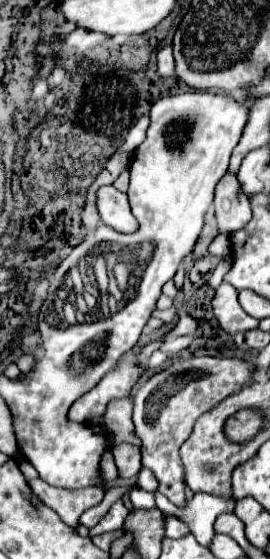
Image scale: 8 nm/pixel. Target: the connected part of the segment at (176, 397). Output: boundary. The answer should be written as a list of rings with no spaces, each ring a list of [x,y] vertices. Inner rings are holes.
[[[238,359],[198,361],[196,367],[198,369],[188,369],[184,363],[182,377],[152,375],[150,385],[142,385],[134,397],[134,425],[138,437],[142,439],[142,465],[158,477],[158,491],[178,507],[182,507],[186,501],[184,469],[178,451],[192,433],[194,421],[210,407],[254,381],[254,367]]]

